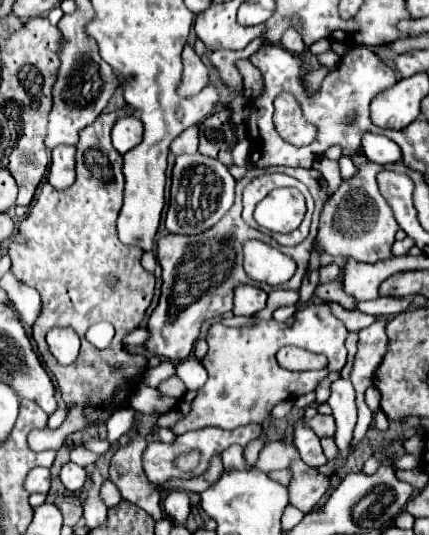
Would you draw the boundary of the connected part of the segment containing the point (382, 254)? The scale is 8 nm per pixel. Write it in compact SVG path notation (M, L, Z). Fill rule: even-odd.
M364 162L356 166L356 174L348 180L342 180L340 188L328 198L322 216L320 216L320 230L318 230L318 246L312 250L310 268L320 268L318 262L318 248L332 254L332 256L352 256L358 262L378 262L392 258L392 244L394 234L400 229L398 223L382 196L378 196L376 174L384 170L384 166L374 162Z

